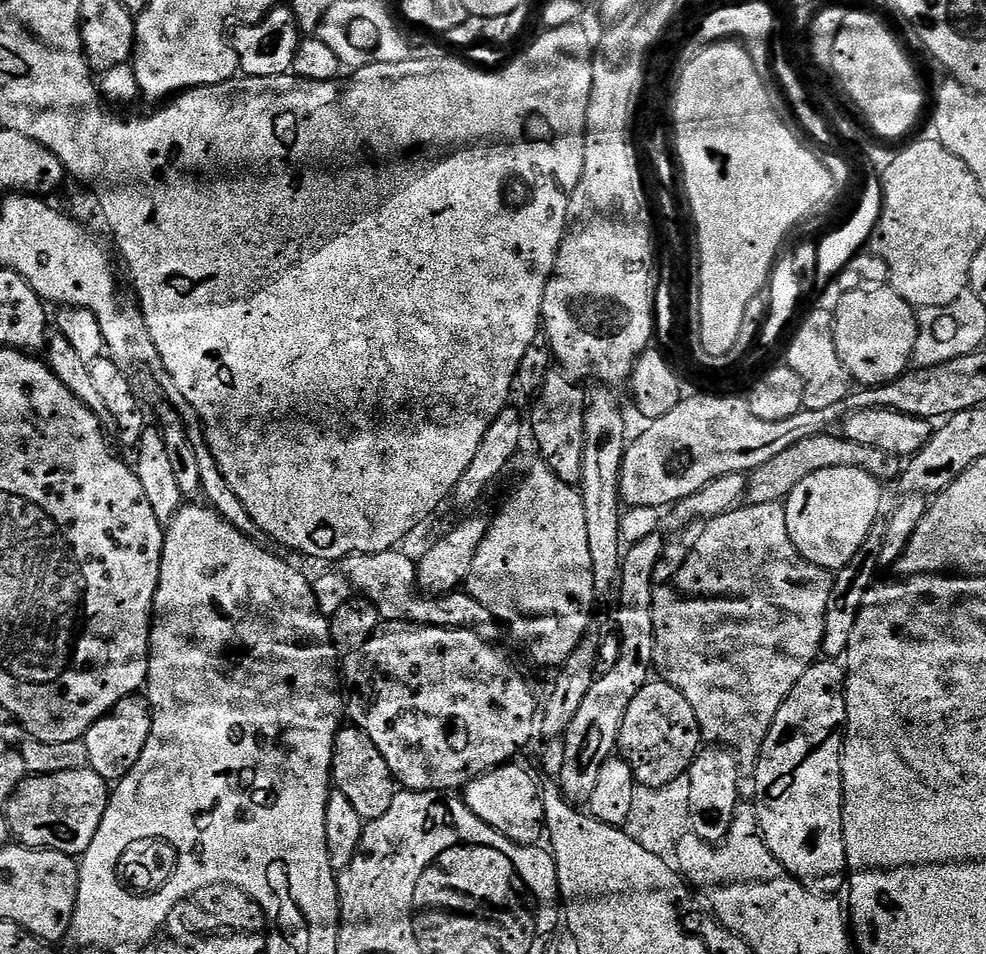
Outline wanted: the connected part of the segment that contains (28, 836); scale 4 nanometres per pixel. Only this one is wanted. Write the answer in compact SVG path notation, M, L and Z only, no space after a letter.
M93 768L62 770L62 774L25 775L6 805L8 831L26 848L45 848L73 858L83 856L94 842L110 795L109 781L103 780Z

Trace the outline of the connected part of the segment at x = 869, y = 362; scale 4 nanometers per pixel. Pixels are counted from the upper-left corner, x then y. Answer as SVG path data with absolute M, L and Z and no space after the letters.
M881 290L871 295L856 292L856 295L847 296L844 303L835 310L834 327L838 354L857 385L889 384L909 371L916 355L916 339L920 334L920 325L916 323L916 312L912 305L907 304L898 293L893 295L891 292Z

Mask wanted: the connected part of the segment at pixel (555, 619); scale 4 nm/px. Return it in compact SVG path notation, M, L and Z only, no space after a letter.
M536 462L504 509L491 517L466 591L509 628L542 667L556 670L563 666L590 630L592 603L598 599L579 491L562 482L543 462Z

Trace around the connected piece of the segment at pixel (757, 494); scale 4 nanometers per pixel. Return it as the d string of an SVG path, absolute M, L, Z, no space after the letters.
M818 434L814 438L805 438L803 442L794 442L790 450L782 450L778 458L770 458L754 473L754 490L749 491L746 500L750 504L778 504L787 501L788 495L798 486L798 482L810 478L810 474L818 474L818 470L834 470L835 468L857 468L866 470L874 479L887 482L895 481L902 471L901 457L886 454L886 450L878 450L874 446L862 446L858 442L850 442L842 434Z

